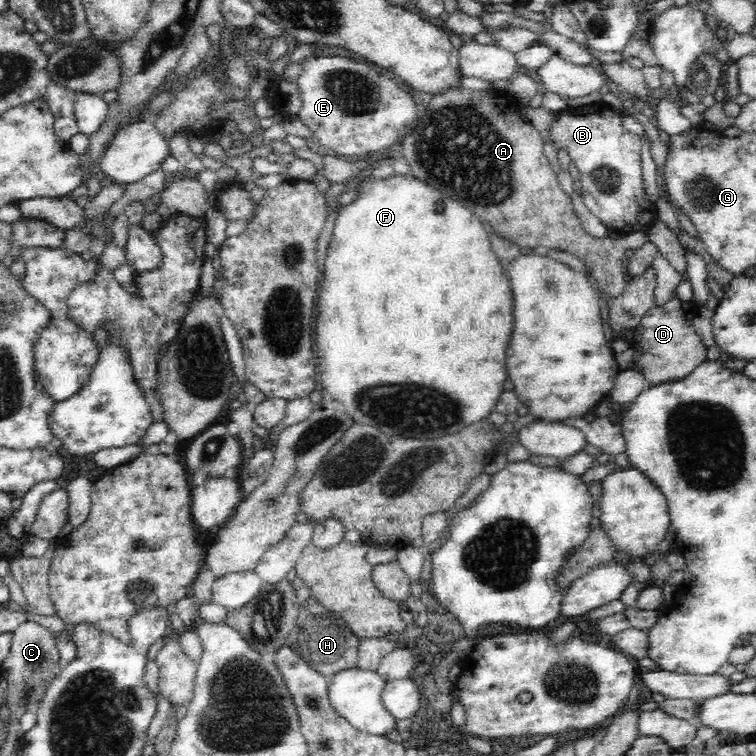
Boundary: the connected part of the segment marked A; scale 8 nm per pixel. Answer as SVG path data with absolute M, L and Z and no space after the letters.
M443 90L434 94L422 117L415 127L401 140L404 158L408 160L408 173L446 196L466 204L482 222L490 224L494 234L503 236L517 244L524 251L531 251L536 246L550 250L563 250L578 256L588 268L588 273L597 279L603 292L611 299L622 294L629 280L626 268L622 266L624 252L628 248L640 248L648 241L647 232L633 232L616 238L594 237L584 230L582 220L576 215L570 196L566 195L558 183L557 174L550 168L548 158L543 153L541 132L533 124L528 124L520 116L506 116L504 110L494 106L492 90Z

